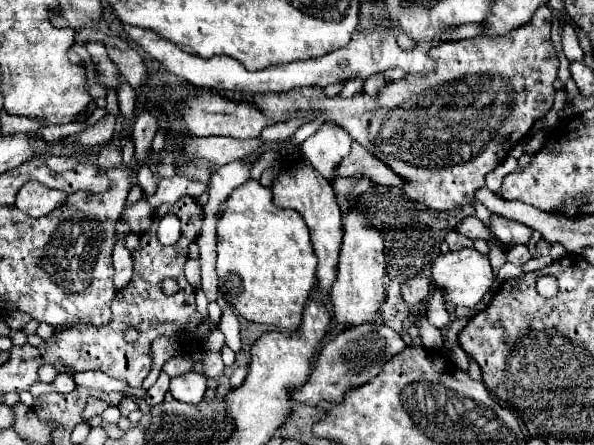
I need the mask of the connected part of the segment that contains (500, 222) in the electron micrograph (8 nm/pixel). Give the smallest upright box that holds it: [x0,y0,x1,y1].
[491,214,533,244]

